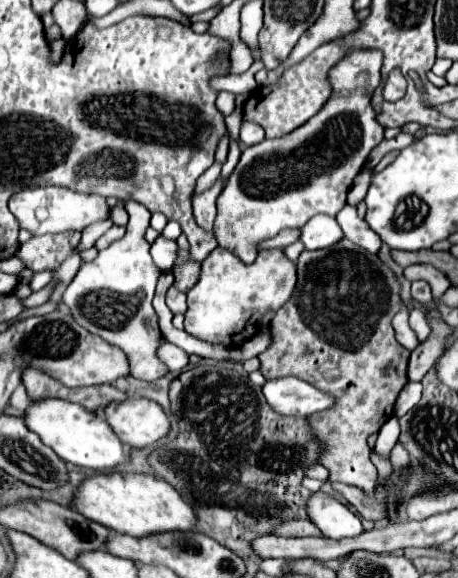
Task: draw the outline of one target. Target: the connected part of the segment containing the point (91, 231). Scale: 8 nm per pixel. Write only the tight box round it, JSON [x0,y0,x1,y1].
[74,218,113,253]

